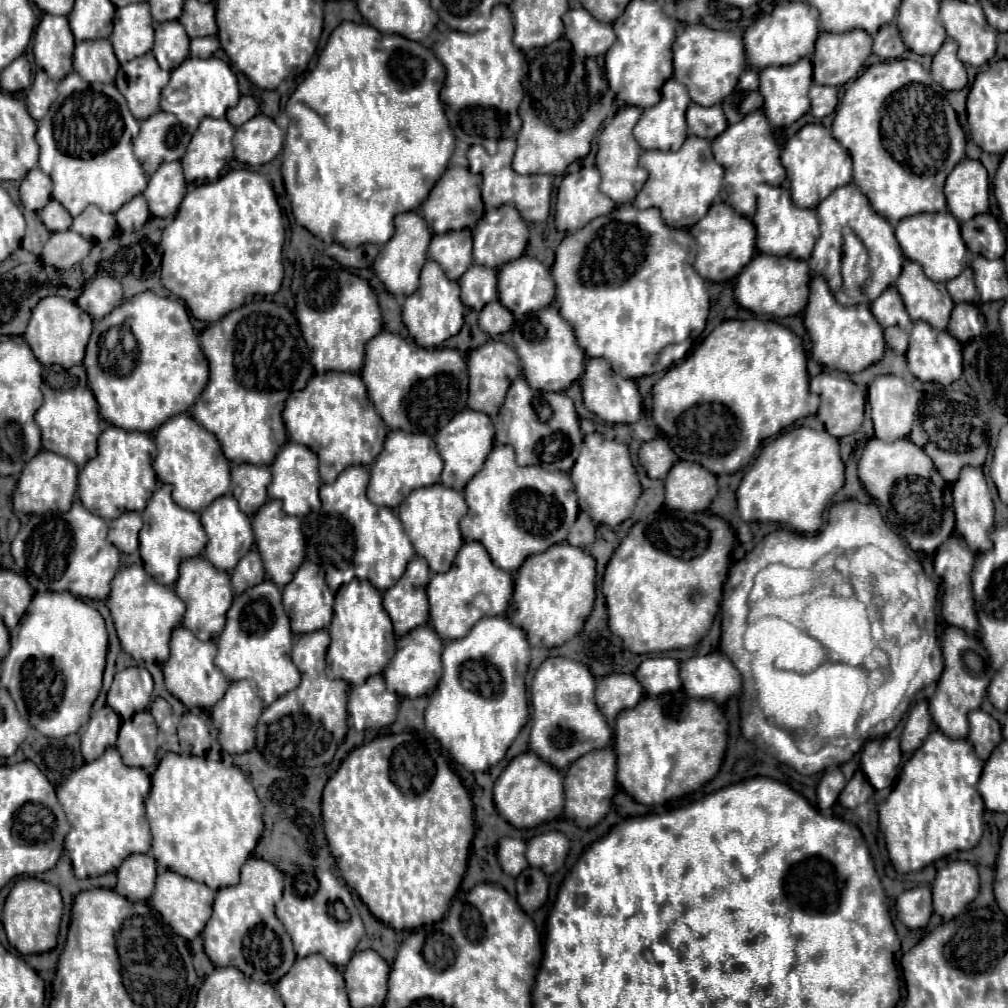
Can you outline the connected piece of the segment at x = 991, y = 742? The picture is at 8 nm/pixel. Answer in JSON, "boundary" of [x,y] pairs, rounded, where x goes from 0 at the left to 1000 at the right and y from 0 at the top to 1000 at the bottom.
{"boundary":[[[965,704],[961,708],[961,720],[963,720],[963,724],[961,724],[959,734],[965,736],[969,750],[973,754],[979,754],[981,748],[985,746],[985,742],[995,734],[993,718],[979,706]]]}

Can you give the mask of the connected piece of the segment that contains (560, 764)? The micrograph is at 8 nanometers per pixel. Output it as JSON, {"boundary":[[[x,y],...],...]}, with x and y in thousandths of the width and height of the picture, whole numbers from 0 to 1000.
{"boundary":[[[543,653],[531,667],[527,677],[529,720],[525,744],[539,756],[561,766],[570,754],[586,744],[596,744],[606,738],[608,724],[600,716],[590,698],[590,673],[584,663],[564,653]]]}

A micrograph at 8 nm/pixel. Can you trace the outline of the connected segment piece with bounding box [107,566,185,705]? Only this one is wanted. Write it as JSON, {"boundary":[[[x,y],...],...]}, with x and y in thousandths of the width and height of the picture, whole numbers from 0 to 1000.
{"boundary":[[[128,562],[116,567],[116,573],[112,573],[112,585],[106,593],[106,601],[110,605],[122,645],[130,649],[135,656],[135,659],[128,663],[138,663],[140,681],[148,692],[149,699],[154,693],[152,692],[154,675],[150,667],[144,663],[144,659],[154,657],[162,661],[162,657],[168,653],[170,627],[180,619],[180,613],[184,609],[184,599],[180,597],[180,593],[176,593],[173,585],[152,577],[152,573],[148,573],[140,562]]]}

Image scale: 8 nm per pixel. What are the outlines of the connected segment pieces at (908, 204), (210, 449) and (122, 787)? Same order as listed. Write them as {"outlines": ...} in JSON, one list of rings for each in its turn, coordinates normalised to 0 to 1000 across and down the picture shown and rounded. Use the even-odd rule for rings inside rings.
{"outlines":[[[[884,60],[862,65],[840,89],[834,103],[828,109],[826,137],[838,145],[846,157],[846,181],[860,194],[864,206],[878,214],[886,224],[900,214],[916,210],[938,210],[936,185],[943,169],[957,153],[957,133],[943,107],[939,93],[924,73],[906,60]],[[876,129],[880,131],[880,151],[876,141]]],[[[176,411],[154,429],[156,454],[152,464],[160,478],[172,482],[172,496],[191,508],[199,508],[213,494],[227,490],[227,456],[221,452],[221,446],[207,427],[195,421],[188,411]]],[[[114,742],[82,758],[57,782],[57,792],[70,817],[70,825],[64,829],[64,843],[70,849],[76,871],[112,865],[128,847],[148,845],[150,825],[144,812],[144,792],[148,784],[148,768],[142,762],[124,760]]]]}

